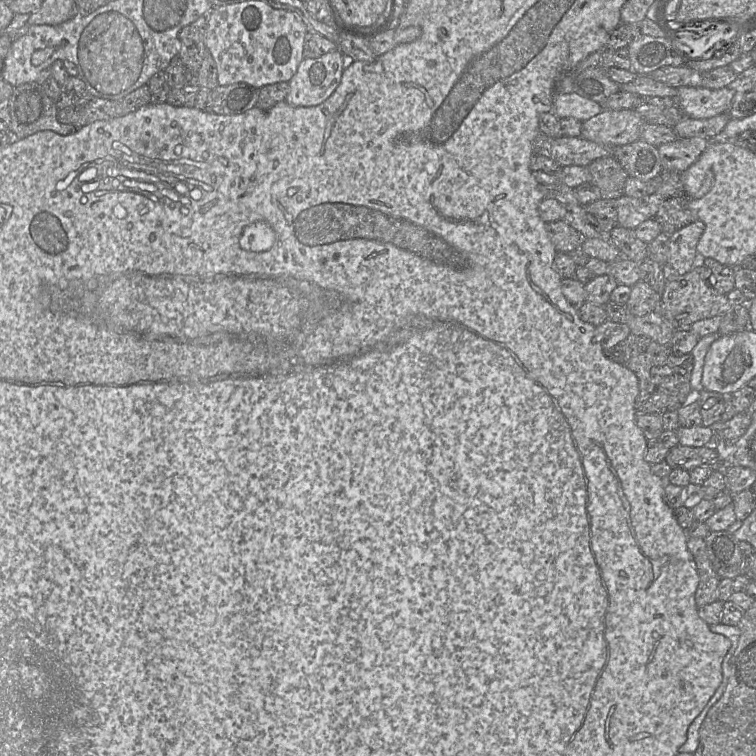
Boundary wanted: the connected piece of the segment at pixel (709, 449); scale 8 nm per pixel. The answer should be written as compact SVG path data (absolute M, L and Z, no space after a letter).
M678 444L669 450L664 461L671 468L691 471L699 466L711 466L718 458L719 453L713 445L688 447Z

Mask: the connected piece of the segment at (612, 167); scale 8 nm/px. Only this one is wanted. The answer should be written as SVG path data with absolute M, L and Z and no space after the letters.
M613 156L595 160L587 166L590 183L598 187L601 199L616 200L624 195L627 172Z

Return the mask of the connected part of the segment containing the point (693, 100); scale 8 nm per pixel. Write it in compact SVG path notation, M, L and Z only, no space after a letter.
M705 87L677 88L676 101L684 117L707 119L729 110L734 91L727 87L709 89Z

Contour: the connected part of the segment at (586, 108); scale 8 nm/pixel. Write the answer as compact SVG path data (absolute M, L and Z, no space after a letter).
M575 93L556 94L553 99L552 112L559 118L575 118L585 122L600 114L603 106L595 101L583 98Z

